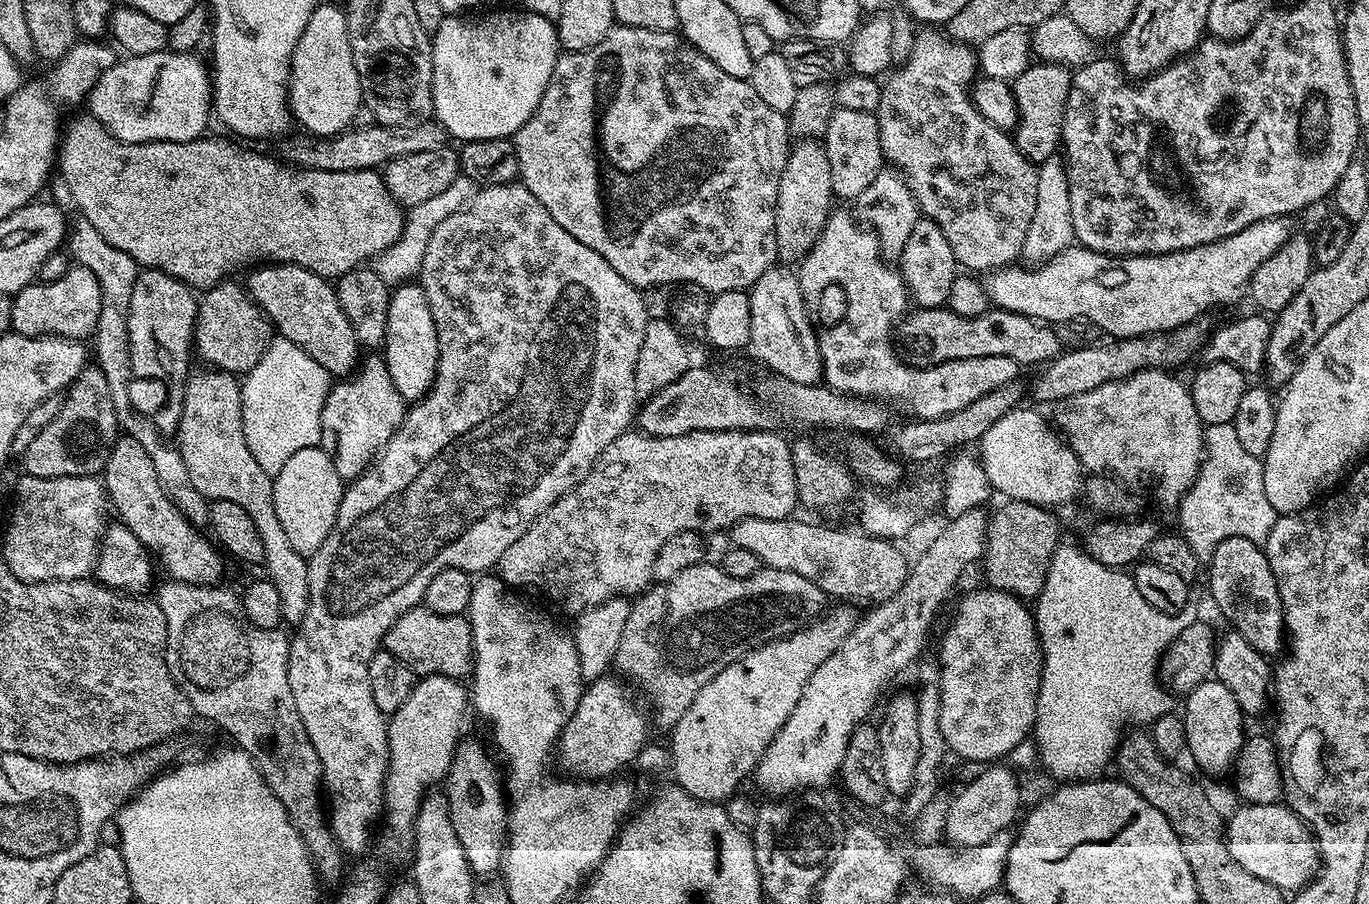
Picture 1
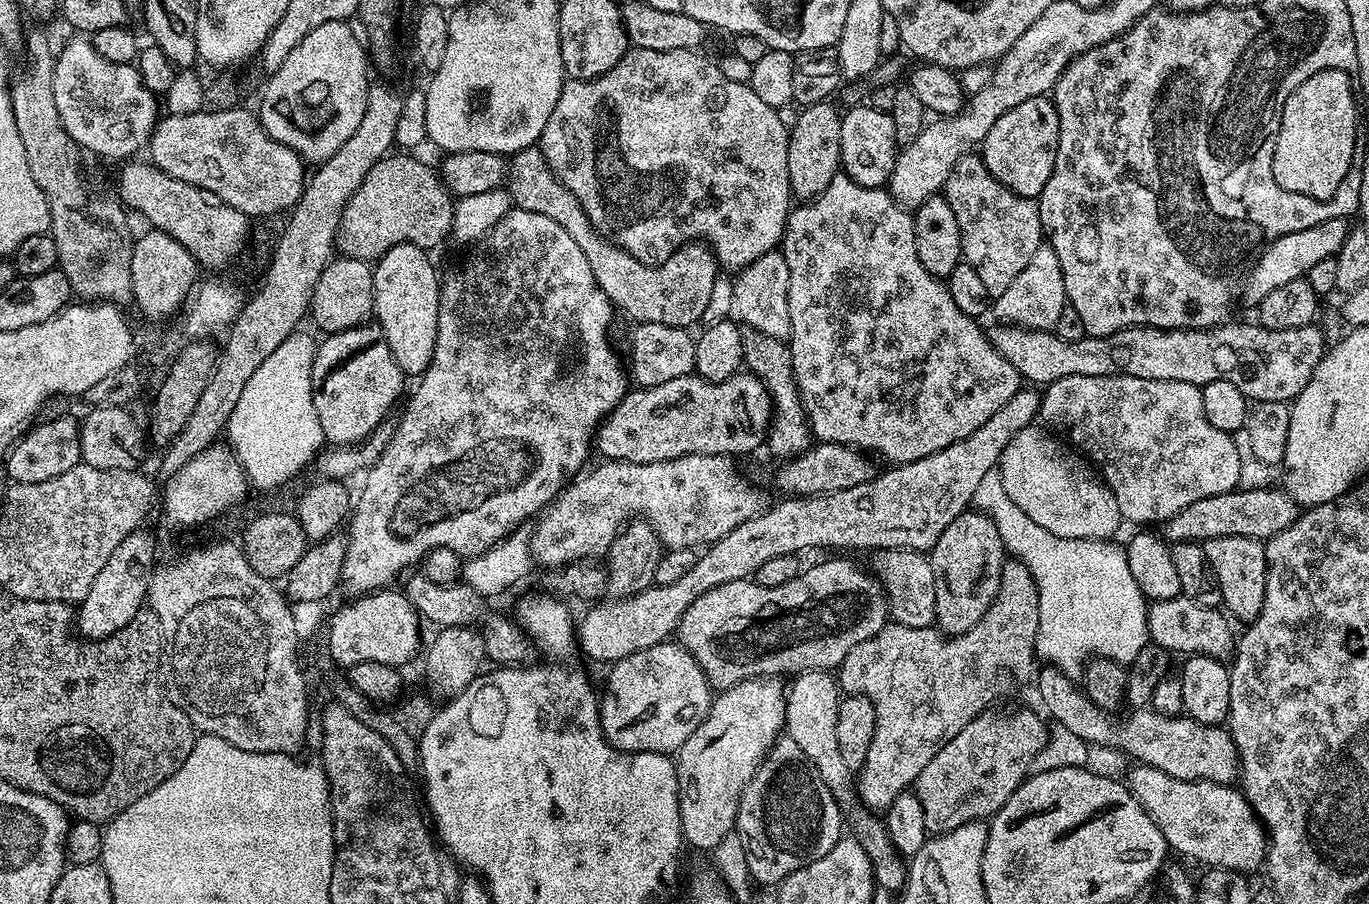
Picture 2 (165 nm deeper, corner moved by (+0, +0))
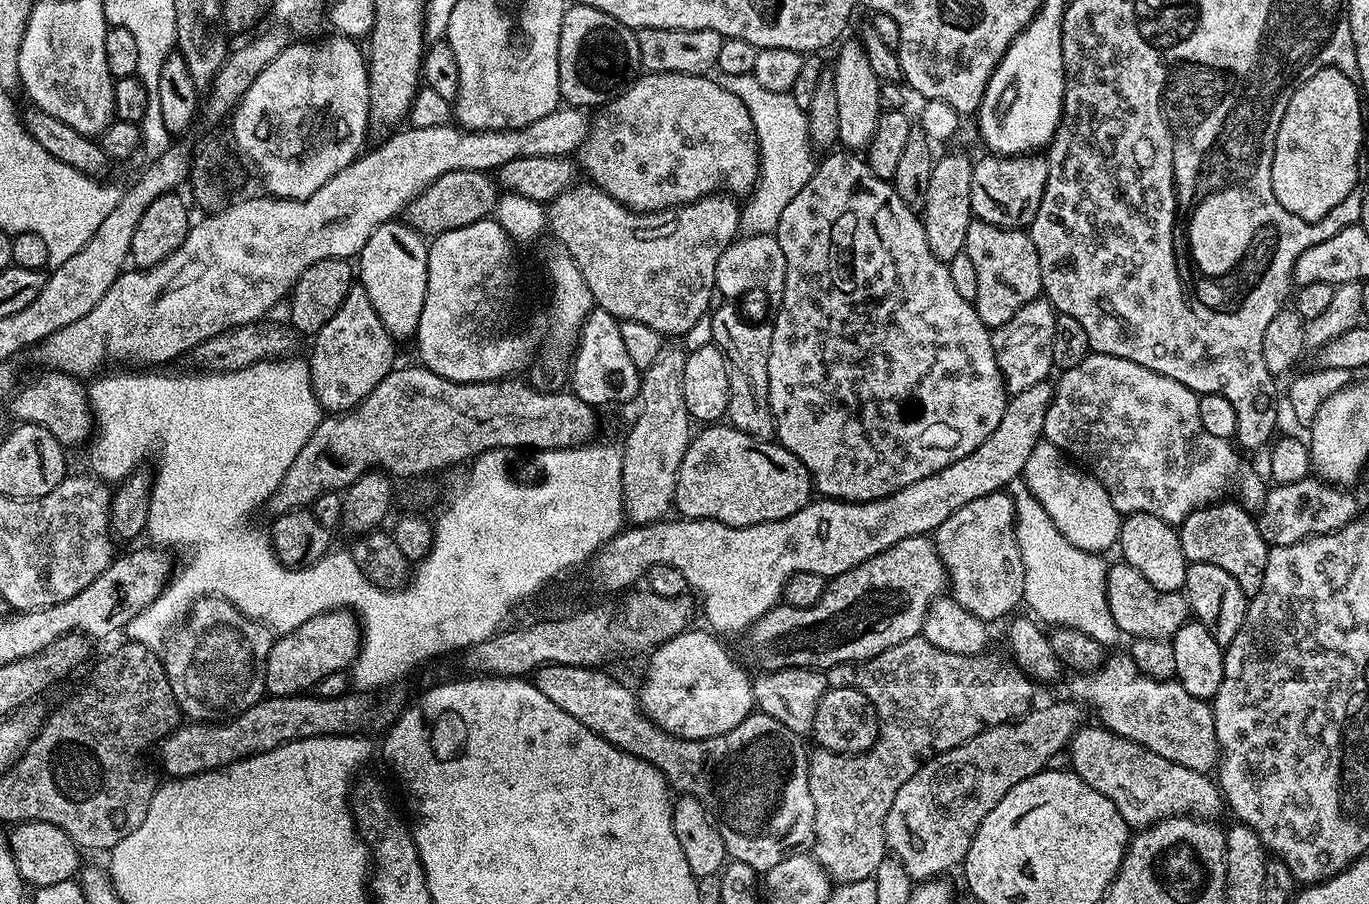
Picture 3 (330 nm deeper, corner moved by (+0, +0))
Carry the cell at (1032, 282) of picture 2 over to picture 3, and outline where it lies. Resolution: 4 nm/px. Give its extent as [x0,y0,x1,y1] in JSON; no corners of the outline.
[991,298,1057,393]

